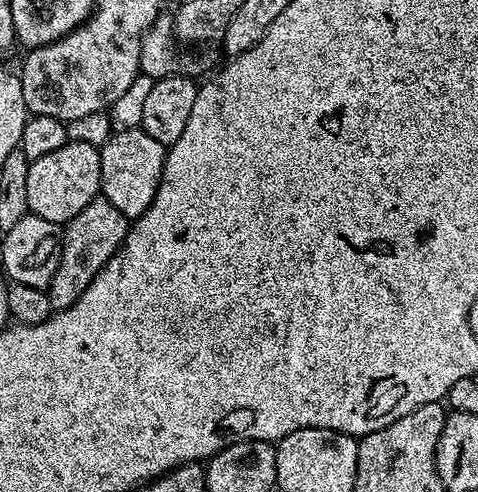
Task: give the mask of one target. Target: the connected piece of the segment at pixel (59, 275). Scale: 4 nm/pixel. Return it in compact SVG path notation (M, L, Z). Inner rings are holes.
M102 196L93 198L91 204L87 204L87 208L79 212L79 216L64 223L59 268L55 268L55 276L47 291L54 312L66 310L68 306L75 304L75 300L79 300L79 296L83 296L87 284L95 280L95 276L105 267L107 260L111 260L118 248L125 245L130 225L130 219Z

